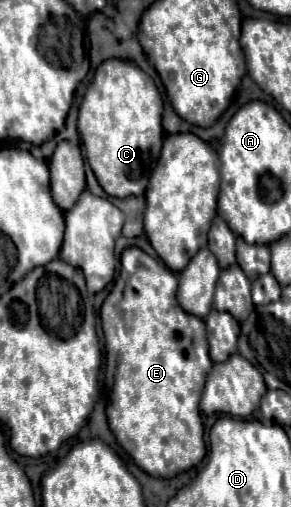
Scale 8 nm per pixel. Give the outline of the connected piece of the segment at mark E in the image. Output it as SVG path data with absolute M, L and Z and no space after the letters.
M130 247L120 257L120 275L100 309L106 339L106 365L114 367L116 373L106 407L108 425L120 447L144 473L166 479L195 468L207 454L198 401L206 373L212 369L204 320L184 313L176 293L178 277L162 261L152 259L138 247Z

